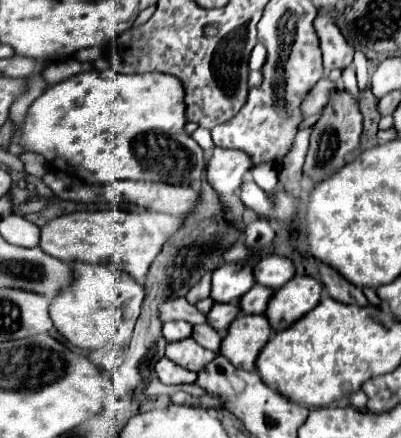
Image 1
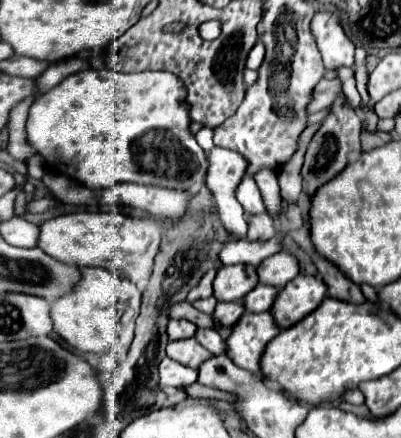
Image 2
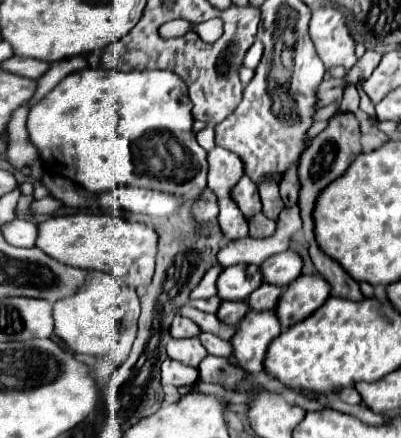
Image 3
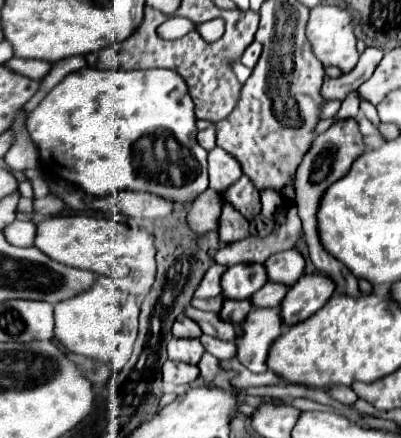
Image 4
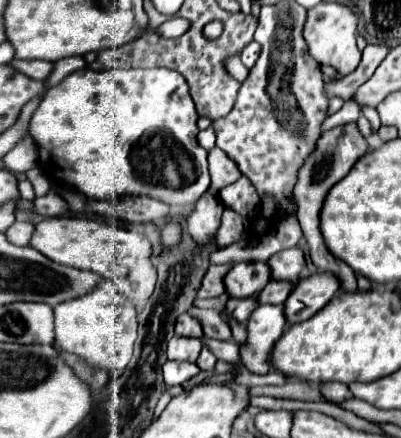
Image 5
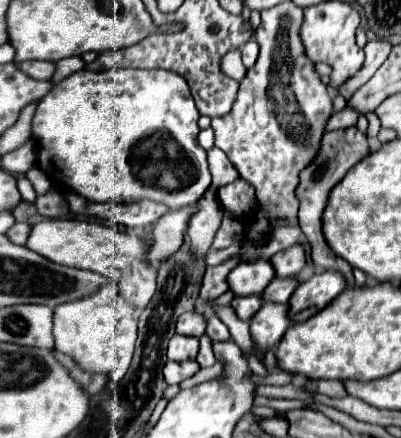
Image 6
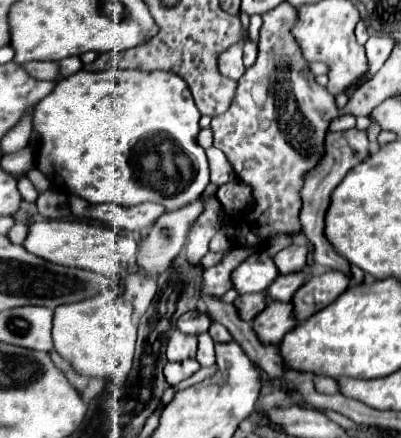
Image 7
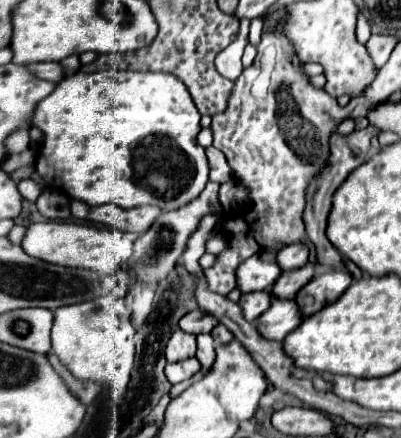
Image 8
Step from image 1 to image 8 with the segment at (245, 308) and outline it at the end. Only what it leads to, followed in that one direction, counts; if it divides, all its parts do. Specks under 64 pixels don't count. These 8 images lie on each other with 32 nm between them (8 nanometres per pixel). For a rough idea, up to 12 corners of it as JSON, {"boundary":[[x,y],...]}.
{"boundary":[[314,264],[284,272],[270,288],[290,300],[312,278]]}

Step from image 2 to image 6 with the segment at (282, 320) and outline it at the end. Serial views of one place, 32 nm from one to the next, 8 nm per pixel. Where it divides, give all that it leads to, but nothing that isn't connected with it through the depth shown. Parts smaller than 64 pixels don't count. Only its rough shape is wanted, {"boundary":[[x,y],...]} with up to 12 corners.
{"boundary":[[338,272],[314,274],[288,300],[290,322],[304,322],[344,290]]}

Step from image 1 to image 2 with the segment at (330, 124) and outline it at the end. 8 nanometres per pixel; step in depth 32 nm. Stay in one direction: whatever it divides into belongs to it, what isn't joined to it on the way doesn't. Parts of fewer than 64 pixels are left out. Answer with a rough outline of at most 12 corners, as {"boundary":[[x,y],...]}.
{"boundary":[[338,96],[304,156],[312,194],[360,150],[362,118]]}

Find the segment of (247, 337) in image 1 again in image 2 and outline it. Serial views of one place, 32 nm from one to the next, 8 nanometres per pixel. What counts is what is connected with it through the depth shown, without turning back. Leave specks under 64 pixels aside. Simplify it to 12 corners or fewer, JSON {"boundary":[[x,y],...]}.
{"boundary":[[244,312],[226,338],[236,366],[258,372],[278,328],[268,312]]}

